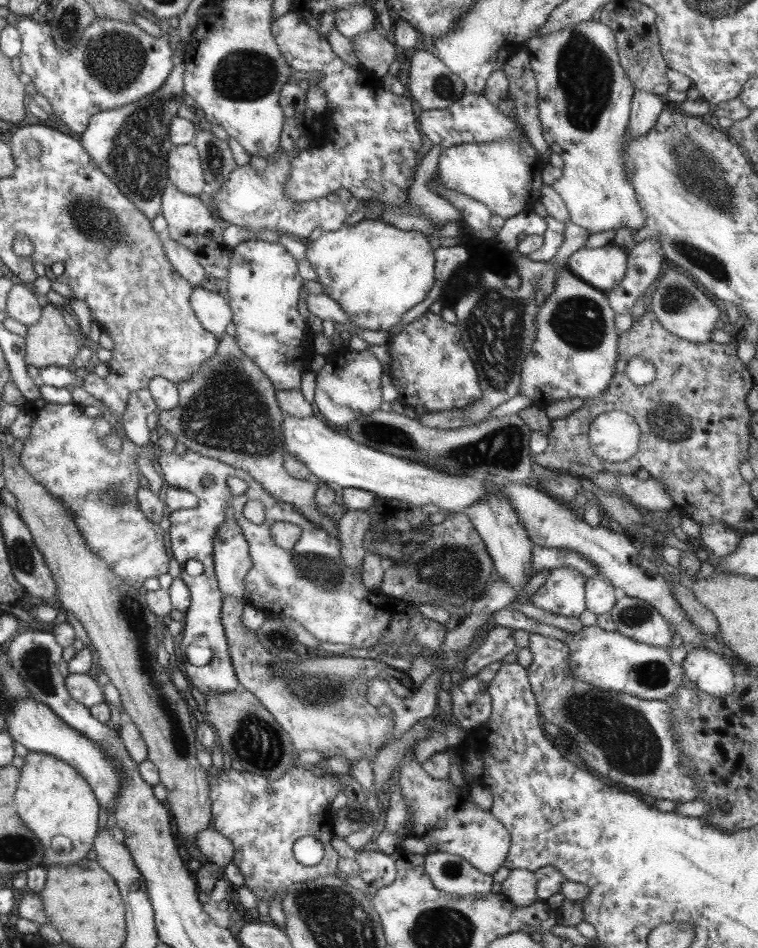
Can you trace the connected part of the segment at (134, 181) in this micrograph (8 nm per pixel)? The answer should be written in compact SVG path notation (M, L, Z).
M174 51L174 54L172 72L156 92L121 108L94 114L79 140L90 159L98 164L99 170L151 221L161 214L162 192L172 184L167 161L175 144L169 141L169 127L177 116L179 106L185 102L186 63L182 62L178 53Z

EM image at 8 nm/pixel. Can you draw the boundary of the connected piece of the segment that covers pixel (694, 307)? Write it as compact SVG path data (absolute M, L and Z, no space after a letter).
M668 269L655 282L651 309L660 324L674 336L693 343L710 342L710 336L720 318L719 303L700 286L694 285L690 275Z

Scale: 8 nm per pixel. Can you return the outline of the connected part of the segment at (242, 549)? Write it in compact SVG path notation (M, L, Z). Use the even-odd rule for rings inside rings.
M226 508L226 521L214 539L215 575L224 596L245 598L246 575L252 568L249 544L240 525L234 521L235 509Z

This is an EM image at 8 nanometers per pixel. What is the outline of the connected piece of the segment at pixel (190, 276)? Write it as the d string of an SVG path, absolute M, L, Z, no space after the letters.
M165 233L162 236L163 248L168 261L176 272L180 273L192 288L198 288L206 276L205 268L198 265L195 254L188 251L184 246L178 245Z

